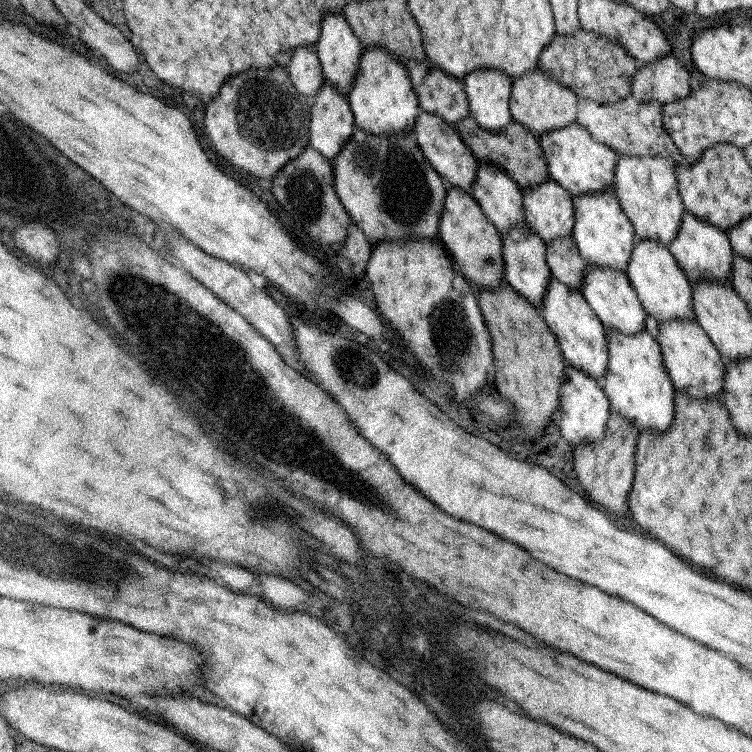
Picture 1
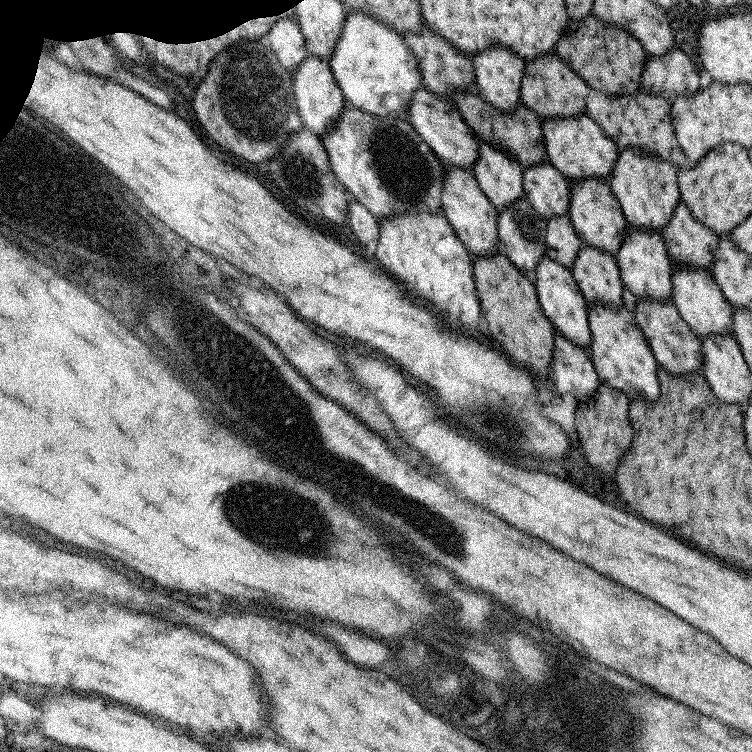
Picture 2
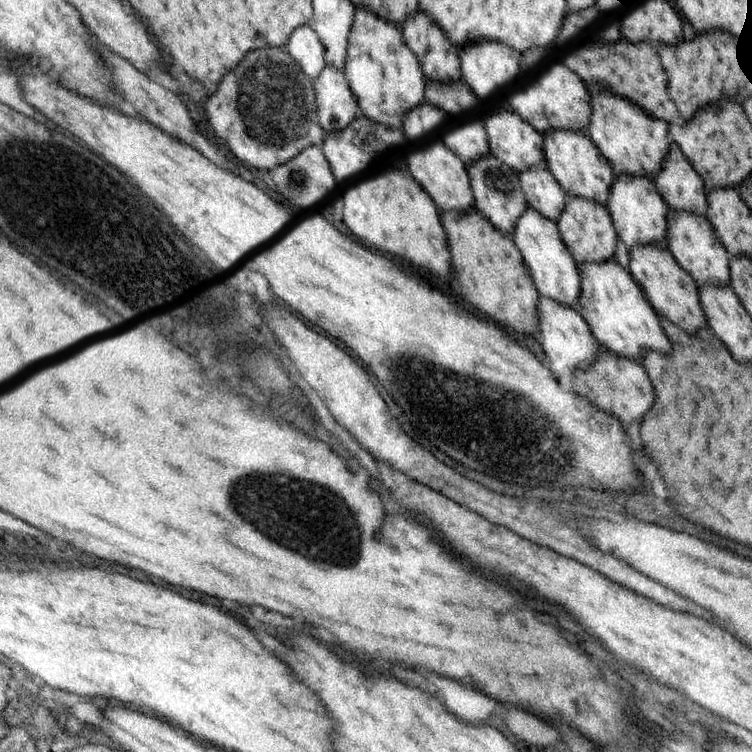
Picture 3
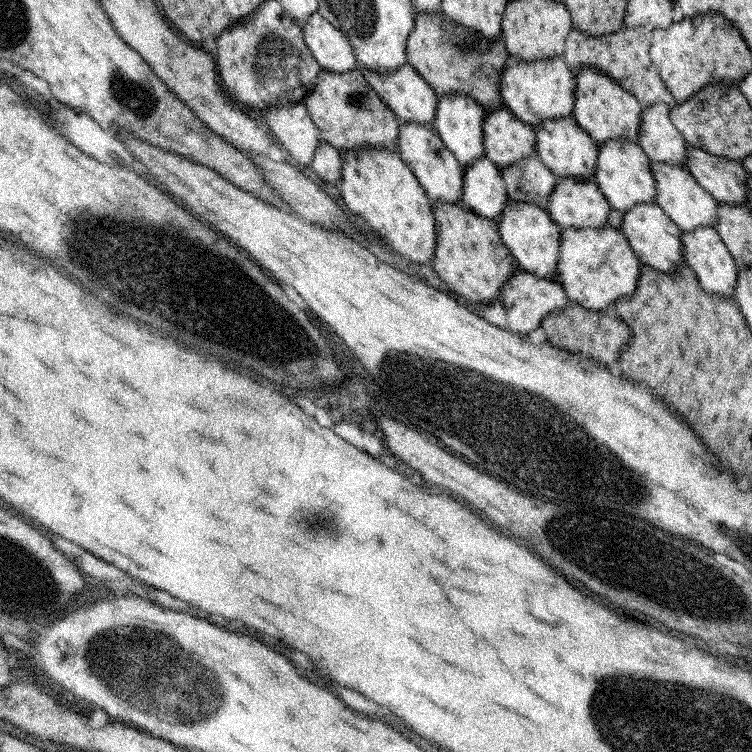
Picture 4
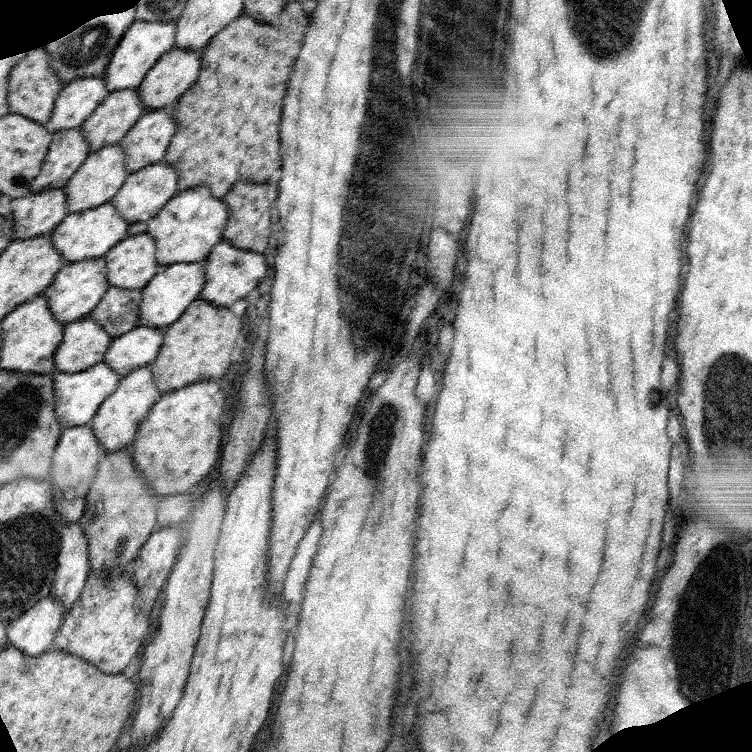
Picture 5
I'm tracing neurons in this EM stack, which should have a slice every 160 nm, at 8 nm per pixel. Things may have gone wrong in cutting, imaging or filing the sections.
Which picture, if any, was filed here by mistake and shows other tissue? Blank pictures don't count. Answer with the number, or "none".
none

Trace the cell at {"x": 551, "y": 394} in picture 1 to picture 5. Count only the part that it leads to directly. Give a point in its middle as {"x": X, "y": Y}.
{"x": 197, "y": 346}

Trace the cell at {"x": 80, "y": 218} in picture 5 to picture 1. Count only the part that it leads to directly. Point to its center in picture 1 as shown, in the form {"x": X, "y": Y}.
{"x": 666, "y": 292}

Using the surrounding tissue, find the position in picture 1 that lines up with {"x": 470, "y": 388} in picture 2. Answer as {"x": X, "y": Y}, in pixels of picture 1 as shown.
{"x": 461, "y": 396}

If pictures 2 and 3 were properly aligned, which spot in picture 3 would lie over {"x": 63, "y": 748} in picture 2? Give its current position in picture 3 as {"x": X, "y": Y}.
{"x": 71, "y": 740}

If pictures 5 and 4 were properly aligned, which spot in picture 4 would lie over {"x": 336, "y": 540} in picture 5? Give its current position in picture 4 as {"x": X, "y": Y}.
{"x": 229, "y": 268}

